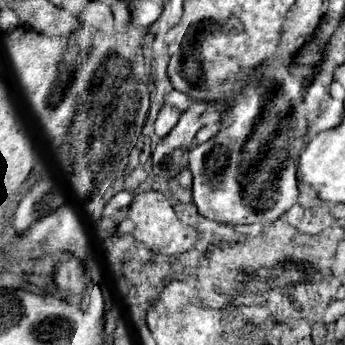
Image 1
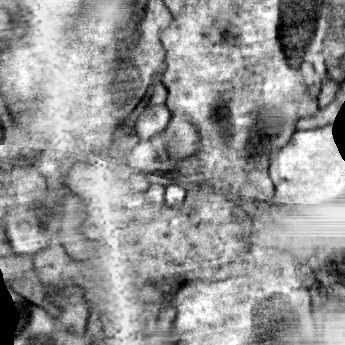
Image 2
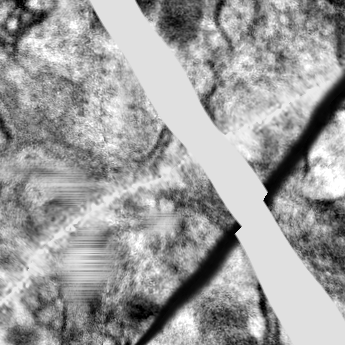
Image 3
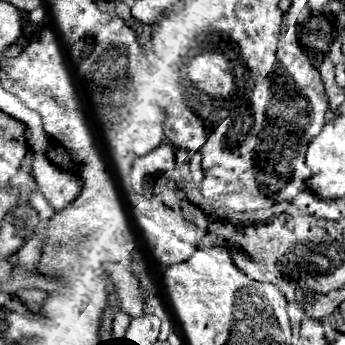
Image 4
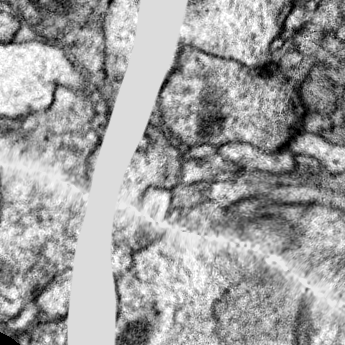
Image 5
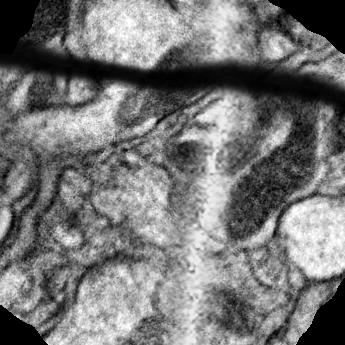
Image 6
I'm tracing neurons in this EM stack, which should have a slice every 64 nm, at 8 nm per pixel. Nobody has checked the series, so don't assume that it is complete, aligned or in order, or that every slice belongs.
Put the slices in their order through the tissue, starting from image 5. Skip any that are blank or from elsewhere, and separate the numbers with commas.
5, 3, 2, 4, 6, 1

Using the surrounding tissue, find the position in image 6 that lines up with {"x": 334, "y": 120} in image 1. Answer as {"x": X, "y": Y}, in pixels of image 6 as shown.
{"x": 334, "y": 191}

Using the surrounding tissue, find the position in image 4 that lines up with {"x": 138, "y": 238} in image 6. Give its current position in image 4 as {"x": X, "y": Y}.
{"x": 177, "y": 245}

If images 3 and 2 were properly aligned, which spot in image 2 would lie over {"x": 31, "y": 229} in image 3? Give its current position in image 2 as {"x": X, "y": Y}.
{"x": 81, "y": 213}

